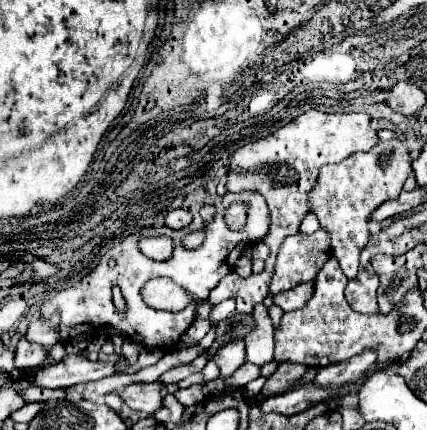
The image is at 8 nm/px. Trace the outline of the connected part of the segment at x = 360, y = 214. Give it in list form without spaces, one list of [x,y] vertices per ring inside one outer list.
[[[400,139],[380,141],[366,153],[354,153],[342,163],[322,167],[318,183],[310,195],[310,207],[312,213],[320,219],[320,227],[330,235],[332,257],[340,261],[340,267],[348,279],[354,279],[358,271],[358,255],[370,239],[370,215],[384,201],[400,195],[410,171],[410,155]]]

